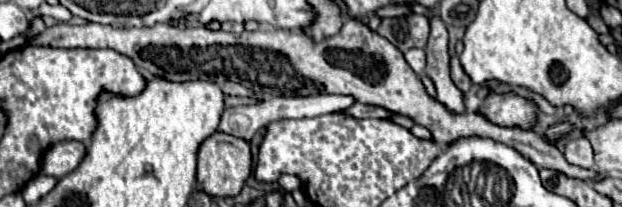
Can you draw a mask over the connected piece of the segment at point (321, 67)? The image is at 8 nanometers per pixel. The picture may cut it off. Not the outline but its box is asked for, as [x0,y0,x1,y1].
[30,19,604,181]

